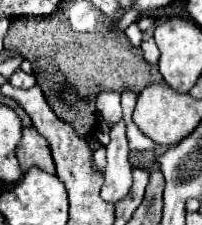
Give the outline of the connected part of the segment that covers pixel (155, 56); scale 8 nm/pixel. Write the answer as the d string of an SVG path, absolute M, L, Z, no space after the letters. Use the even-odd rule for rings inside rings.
M151 38L151 40L145 40L145 42L141 44L141 50L143 50L143 56L145 56L147 62L155 64L155 62L159 60L159 48L157 48L157 44L155 44L153 38Z

